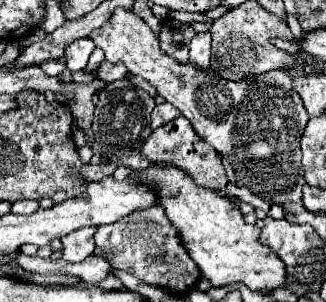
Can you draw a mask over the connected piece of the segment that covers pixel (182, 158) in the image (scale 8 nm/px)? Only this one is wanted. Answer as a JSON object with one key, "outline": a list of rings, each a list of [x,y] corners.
{"outline":[[[178,116],[176,120],[152,130],[152,134],[144,140],[144,146],[140,150],[142,156],[146,156],[150,162],[164,162],[164,164],[172,164],[180,170],[184,170],[186,174],[192,176],[192,180],[198,184],[198,186],[204,186],[204,188],[210,188],[210,190],[216,190],[216,192],[232,192],[232,196],[238,196],[242,202],[250,202],[254,208],[262,208],[268,216],[272,218],[282,218],[284,216],[284,210],[280,206],[274,206],[274,204],[268,204],[264,202],[262,198],[258,196],[252,196],[250,190],[246,188],[238,188],[236,184],[232,184],[228,178],[226,178],[226,172],[222,168],[222,162],[220,162],[220,156],[216,154],[216,150],[206,144],[194,130],[192,130],[192,124],[184,118],[184,116]]]}

